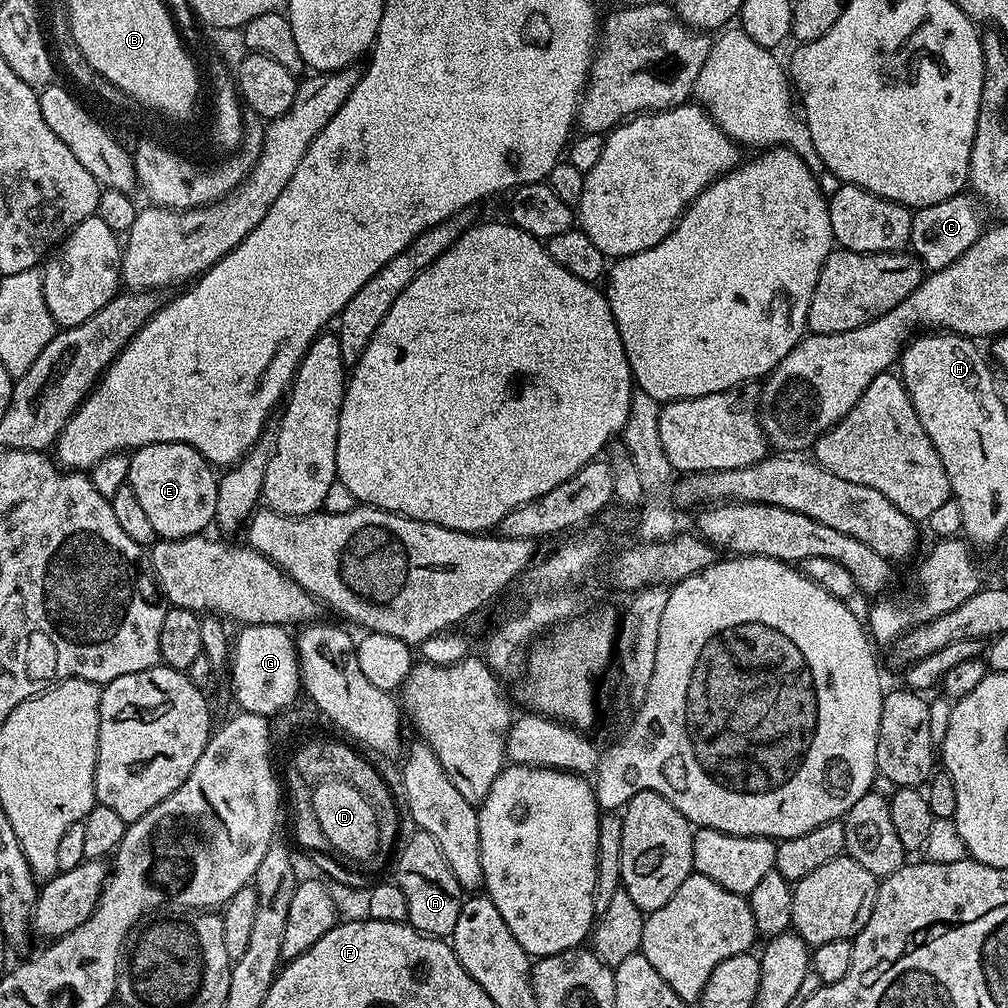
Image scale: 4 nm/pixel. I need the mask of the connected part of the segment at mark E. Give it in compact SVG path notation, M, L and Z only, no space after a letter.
M154 442L150 446L135 449L128 456L128 484L144 507L157 537L162 540L177 540L201 535L204 528L213 527L218 506L218 476L213 465L198 450L179 442Z

